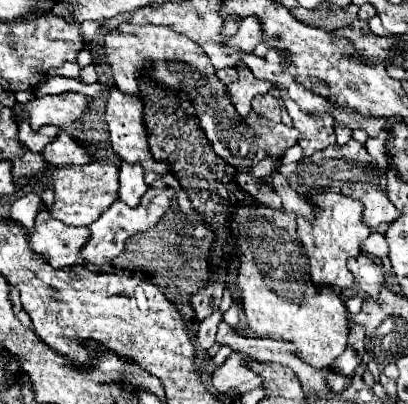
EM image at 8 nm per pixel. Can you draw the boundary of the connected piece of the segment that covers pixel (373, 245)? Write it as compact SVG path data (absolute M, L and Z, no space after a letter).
M372 233L366 241L362 241L362 253L372 255L372 257L386 257L388 255L386 237L380 233Z

